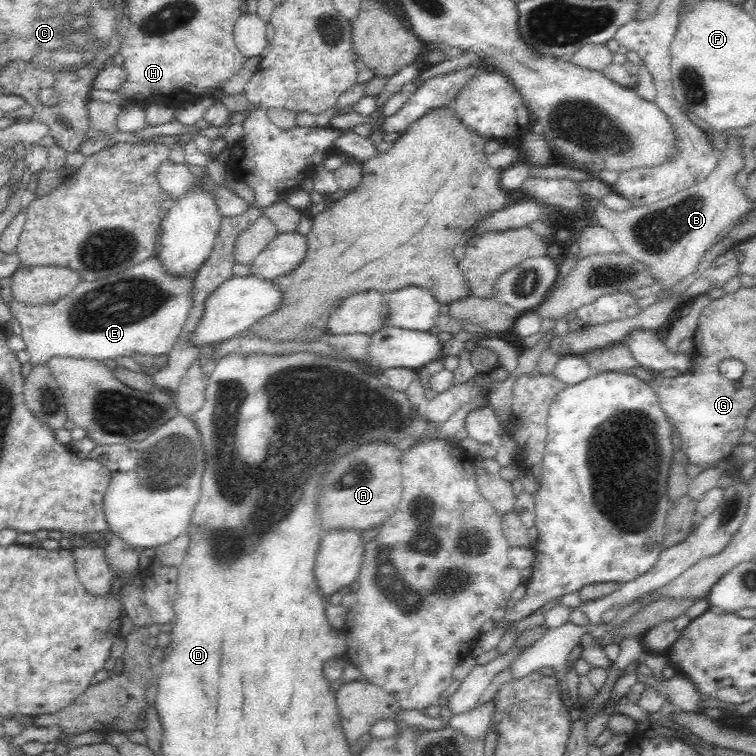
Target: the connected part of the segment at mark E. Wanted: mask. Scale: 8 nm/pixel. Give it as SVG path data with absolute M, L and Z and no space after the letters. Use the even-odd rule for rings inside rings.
M155 255L122 273L93 281L80 281L69 295L52 304L34 306L13 301L10 306L21 325L21 337L30 354L30 365L46 363L53 356L119 362L125 357L137 359L145 355L169 354L190 316L190 310L194 310L192 289L196 275L197 270L190 274L170 274Z

